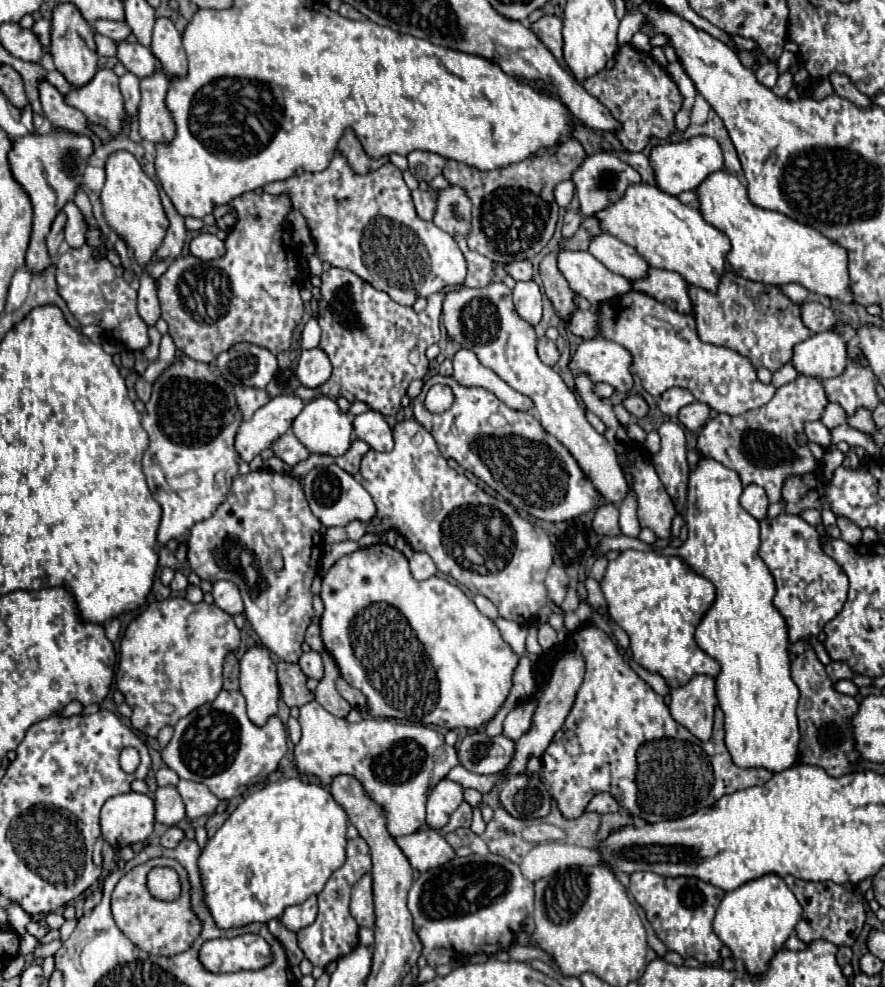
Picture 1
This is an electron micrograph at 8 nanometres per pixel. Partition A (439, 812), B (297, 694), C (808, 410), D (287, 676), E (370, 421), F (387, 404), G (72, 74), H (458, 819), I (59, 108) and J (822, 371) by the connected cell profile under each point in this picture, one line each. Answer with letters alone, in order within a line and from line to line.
A
B D
C
E
F
G
H
I
J

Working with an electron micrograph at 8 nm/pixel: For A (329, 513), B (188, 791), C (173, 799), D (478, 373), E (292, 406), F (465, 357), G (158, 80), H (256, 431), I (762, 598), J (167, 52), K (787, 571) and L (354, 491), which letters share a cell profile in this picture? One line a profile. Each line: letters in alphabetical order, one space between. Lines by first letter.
A L
B
C
D F
E H
G
I
J
K

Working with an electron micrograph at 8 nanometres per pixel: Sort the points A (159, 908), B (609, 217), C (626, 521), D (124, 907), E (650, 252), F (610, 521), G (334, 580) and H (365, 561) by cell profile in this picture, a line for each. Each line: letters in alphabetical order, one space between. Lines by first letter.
A D
B E
C
F
G H

